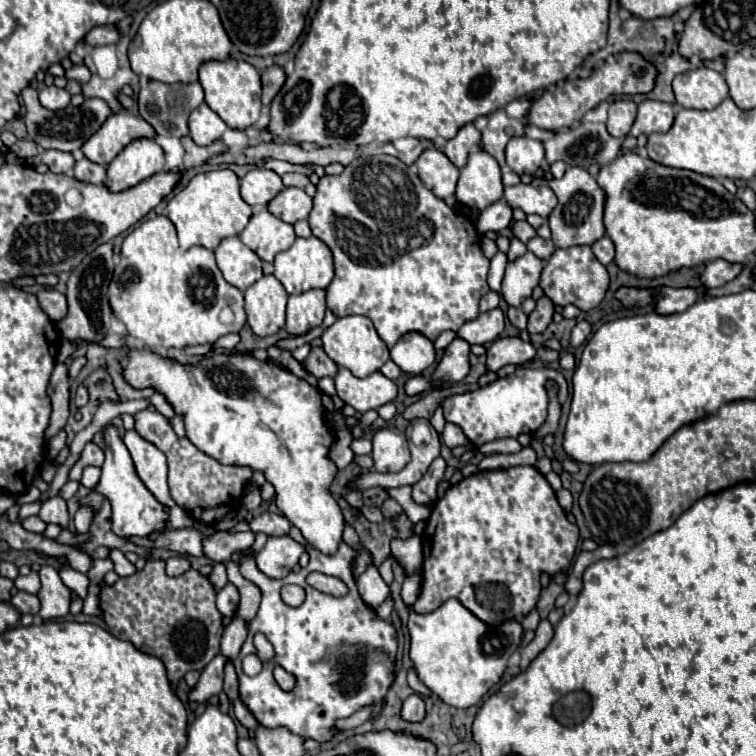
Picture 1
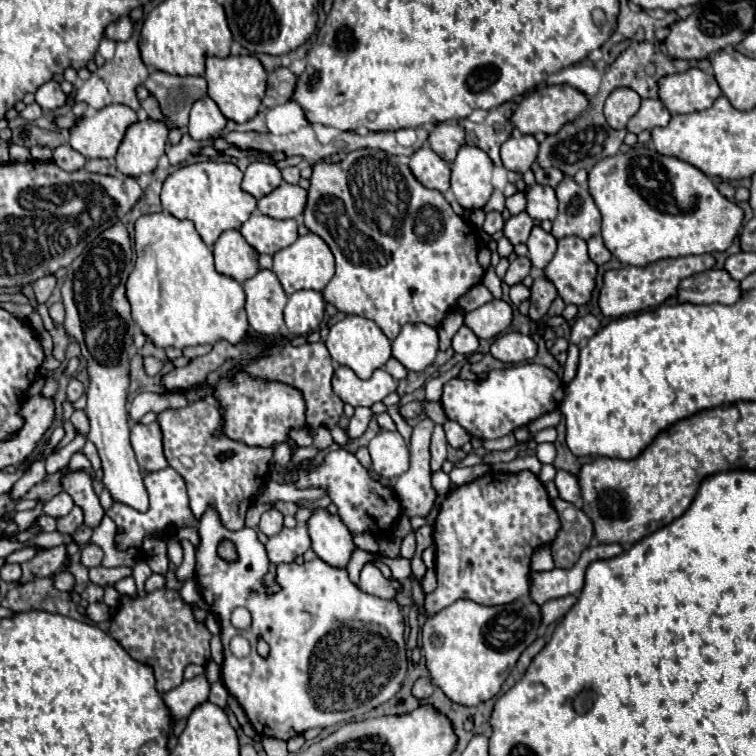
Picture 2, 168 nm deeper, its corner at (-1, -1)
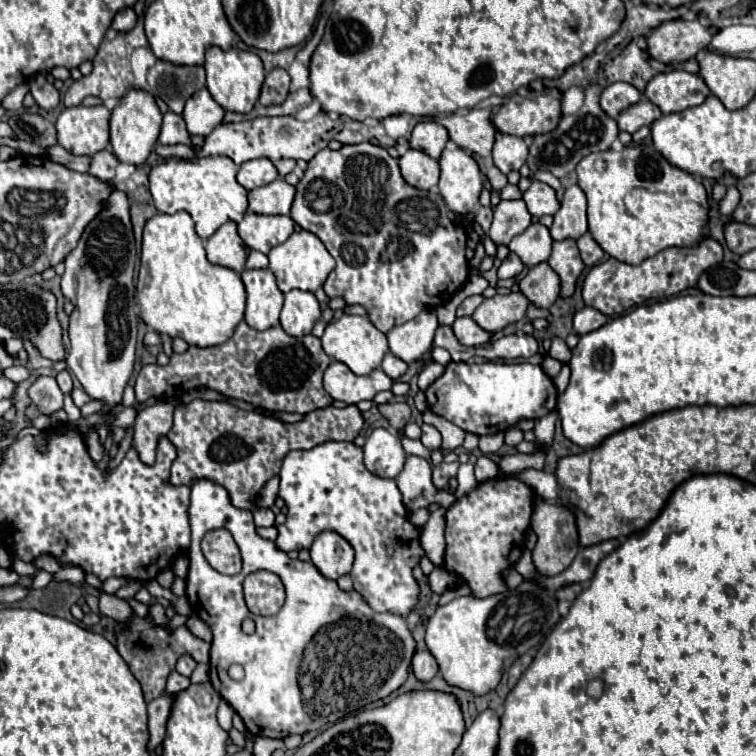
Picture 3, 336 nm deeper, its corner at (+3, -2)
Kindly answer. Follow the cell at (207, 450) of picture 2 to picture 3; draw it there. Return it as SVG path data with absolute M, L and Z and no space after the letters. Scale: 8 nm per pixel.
M196 398L188 404L180 404L174 412L174 426L168 432L168 438L176 446L178 458L172 464L168 482L174 486L184 486L184 484L192 486L192 480L196 480L196 478L216 480L218 484L228 488L228 494L232 498L232 504L236 504L236 508L252 510L256 504L258 492L272 476L276 476L280 472L282 460L290 450L308 450L308 448L314 448L316 444L322 444L328 440L354 440L360 434L362 426L364 426L364 416L358 410L358 406L354 406L354 404L350 404L346 408L334 408L334 406L318 408L318 410L304 414L304 418L300 422L288 424L288 422L280 422L274 418L266 418L258 412L240 410L228 402L208 402L208 400Z

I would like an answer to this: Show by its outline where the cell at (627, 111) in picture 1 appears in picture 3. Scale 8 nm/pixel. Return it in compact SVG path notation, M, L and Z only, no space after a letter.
M614 82L610 84L600 98L600 106L604 108L604 112L608 112L608 116L616 118L624 108L636 104L642 98L642 94L628 82Z

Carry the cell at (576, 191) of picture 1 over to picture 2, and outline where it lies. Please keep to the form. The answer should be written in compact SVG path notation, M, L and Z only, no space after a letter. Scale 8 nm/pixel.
M564 175L556 187L558 197L558 217L552 221L552 235L562 237L582 237L588 241L594 235L600 235L600 211L590 195L590 191L574 181L574 177Z

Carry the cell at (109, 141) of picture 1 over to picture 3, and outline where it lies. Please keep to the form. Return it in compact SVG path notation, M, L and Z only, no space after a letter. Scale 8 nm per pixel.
M70 106L64 108L56 120L58 144L72 154L94 156L106 150L110 110L106 106Z

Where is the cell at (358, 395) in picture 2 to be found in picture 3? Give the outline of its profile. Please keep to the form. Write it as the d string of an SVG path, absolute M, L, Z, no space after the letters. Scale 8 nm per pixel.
M332 360L324 374L324 390L340 402L356 404L360 400L372 400L378 392L392 388L392 378L382 368L372 370L366 376L354 374L346 364Z

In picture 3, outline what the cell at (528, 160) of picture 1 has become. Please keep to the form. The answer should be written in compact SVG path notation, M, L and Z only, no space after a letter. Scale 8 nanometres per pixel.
M500 134L500 136L496 136L494 148L492 148L492 158L494 158L496 168L502 174L508 174L512 170L520 170L520 166L526 162L528 146L518 136Z

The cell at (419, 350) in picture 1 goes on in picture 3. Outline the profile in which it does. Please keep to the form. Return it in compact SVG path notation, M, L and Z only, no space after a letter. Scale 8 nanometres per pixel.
M432 308L422 310L416 318L394 326L386 332L390 352L404 362L414 362L424 356L434 342L434 332L438 328L438 318Z

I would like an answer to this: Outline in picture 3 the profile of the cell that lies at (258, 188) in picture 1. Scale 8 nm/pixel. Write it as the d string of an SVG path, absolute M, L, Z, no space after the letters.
M268 158L248 160L248 162L240 164L240 170L238 170L238 182L246 190L252 190L252 188L264 186L264 184L270 184L276 178L278 178L276 166Z

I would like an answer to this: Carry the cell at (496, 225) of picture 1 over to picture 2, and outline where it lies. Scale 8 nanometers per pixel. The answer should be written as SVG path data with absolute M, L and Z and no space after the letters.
M490 211L490 213L486 215L486 221L484 221L484 225L482 225L482 231L488 233L488 235L494 235L494 233L498 233L498 231L502 231L502 229L504 229L504 219L502 219L502 215L500 215L498 211Z

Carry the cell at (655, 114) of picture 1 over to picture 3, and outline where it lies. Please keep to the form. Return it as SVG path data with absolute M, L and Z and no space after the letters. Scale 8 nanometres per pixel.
M642 98L638 104L632 104L630 108L622 110L616 118L618 122L618 128L624 130L624 132L630 132L634 134L638 128L642 126L650 126L656 118L660 118L662 112L658 106L654 106L650 100Z

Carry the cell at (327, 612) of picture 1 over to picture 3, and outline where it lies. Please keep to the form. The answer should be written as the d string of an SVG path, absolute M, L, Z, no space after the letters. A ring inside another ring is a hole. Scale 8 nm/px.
M208 478L194 480L190 486L188 518L192 544L188 554L190 570L186 578L186 596L192 612L200 616L214 634L210 648L210 682L240 714L254 736L286 738L290 734L302 736L312 730L320 730L330 724L328 714L332 714L332 722L336 722L340 716L348 716L370 702L386 698L404 684L416 640L402 616L384 612L380 614L378 624L366 618L372 616L374 610L360 600L358 592L340 590L336 582L324 578L312 562L292 560L286 552L276 548L272 540L260 538L256 534L252 514L236 508L222 484ZM212 528L226 528L232 534L242 554L244 566L240 574L220 574L206 562L200 550L200 540ZM256 570L278 574L286 588L286 602L274 616L254 616L246 608L242 580ZM244 618L252 618L256 622L256 632L250 636L242 632ZM232 664L240 664L244 668L244 680L234 682L228 676L228 668ZM336 674L338 688L334 688ZM326 700L330 702L330 708L322 712L320 702Z

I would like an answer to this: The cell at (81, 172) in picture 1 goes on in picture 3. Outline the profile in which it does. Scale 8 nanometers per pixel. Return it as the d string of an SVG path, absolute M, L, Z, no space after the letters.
M100 150L96 156L92 156L90 174L94 174L100 180L112 180L116 166L118 166L118 158L110 150Z

